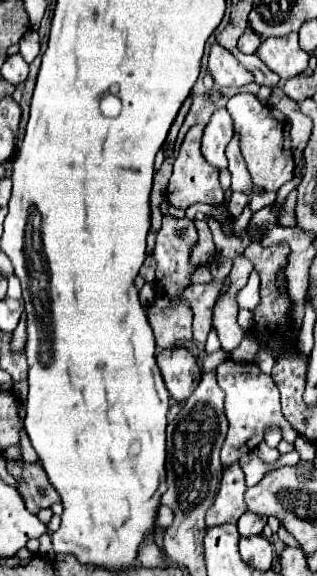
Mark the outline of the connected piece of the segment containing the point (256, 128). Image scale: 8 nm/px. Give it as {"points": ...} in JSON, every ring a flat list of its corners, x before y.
{"points":[[236,94,228,100,228,106,226,110,230,112,232,120,234,120,234,128,238,128,238,134,242,136,242,156,246,160,246,166,248,166,248,172,252,176,252,182,258,190,278,190,282,184,286,184,288,180,292,180,294,176,294,156,292,156,292,150,290,150,290,136,288,136,288,130,284,130,286,126,286,118,282,116,282,112,278,112,276,108,270,108,270,106,264,106,260,104,260,100,254,96,254,94]]}

